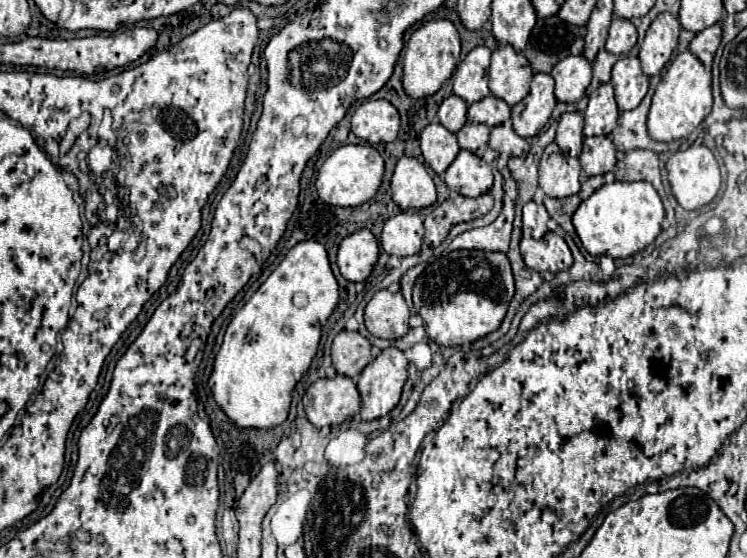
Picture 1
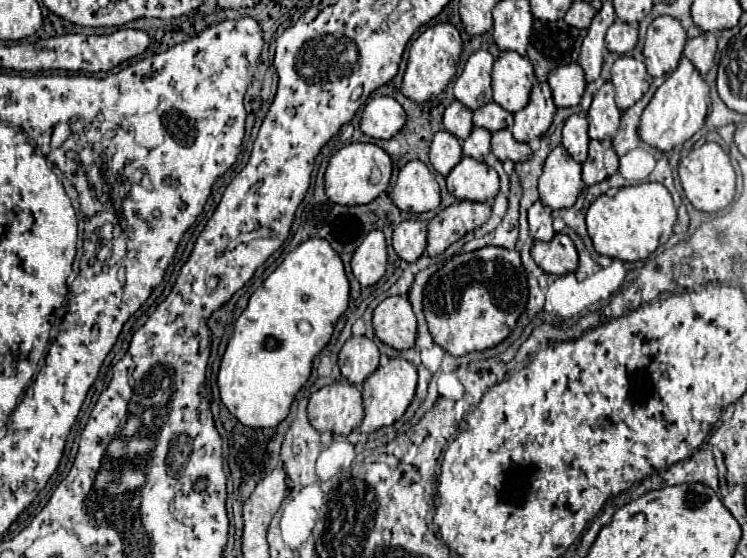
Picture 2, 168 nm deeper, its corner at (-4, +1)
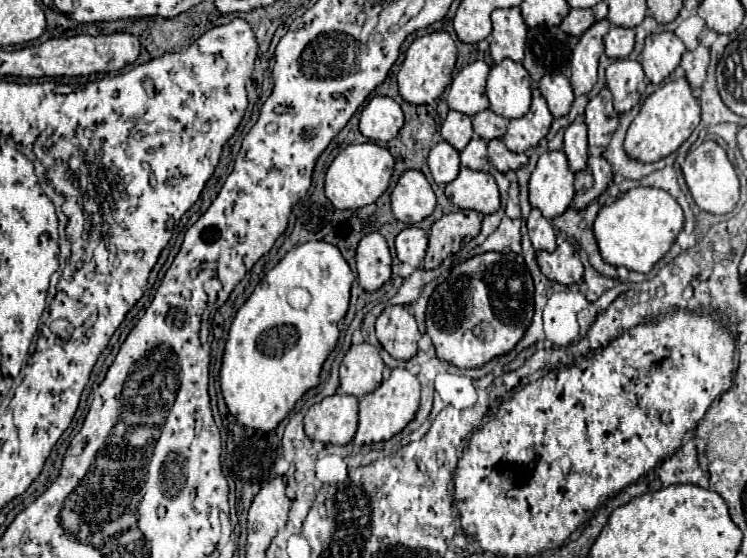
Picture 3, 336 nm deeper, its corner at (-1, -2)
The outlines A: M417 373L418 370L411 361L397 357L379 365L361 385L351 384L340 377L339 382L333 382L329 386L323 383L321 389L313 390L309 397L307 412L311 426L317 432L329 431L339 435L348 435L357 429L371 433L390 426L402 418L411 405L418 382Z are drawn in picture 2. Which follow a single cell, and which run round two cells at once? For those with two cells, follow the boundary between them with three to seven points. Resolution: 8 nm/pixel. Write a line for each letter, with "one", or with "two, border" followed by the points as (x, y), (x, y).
A: two, border (360, 385), (363, 416), (358, 428)

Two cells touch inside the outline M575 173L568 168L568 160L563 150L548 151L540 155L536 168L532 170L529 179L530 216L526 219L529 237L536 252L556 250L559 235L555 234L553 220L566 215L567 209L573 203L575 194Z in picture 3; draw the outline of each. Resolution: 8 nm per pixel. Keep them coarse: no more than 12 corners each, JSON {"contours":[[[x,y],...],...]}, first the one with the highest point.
{"contours":[[[563,150],[540,155],[529,203],[550,222],[566,215],[575,173]],[[539,209],[526,219],[536,252],[556,250],[559,235]]]}

